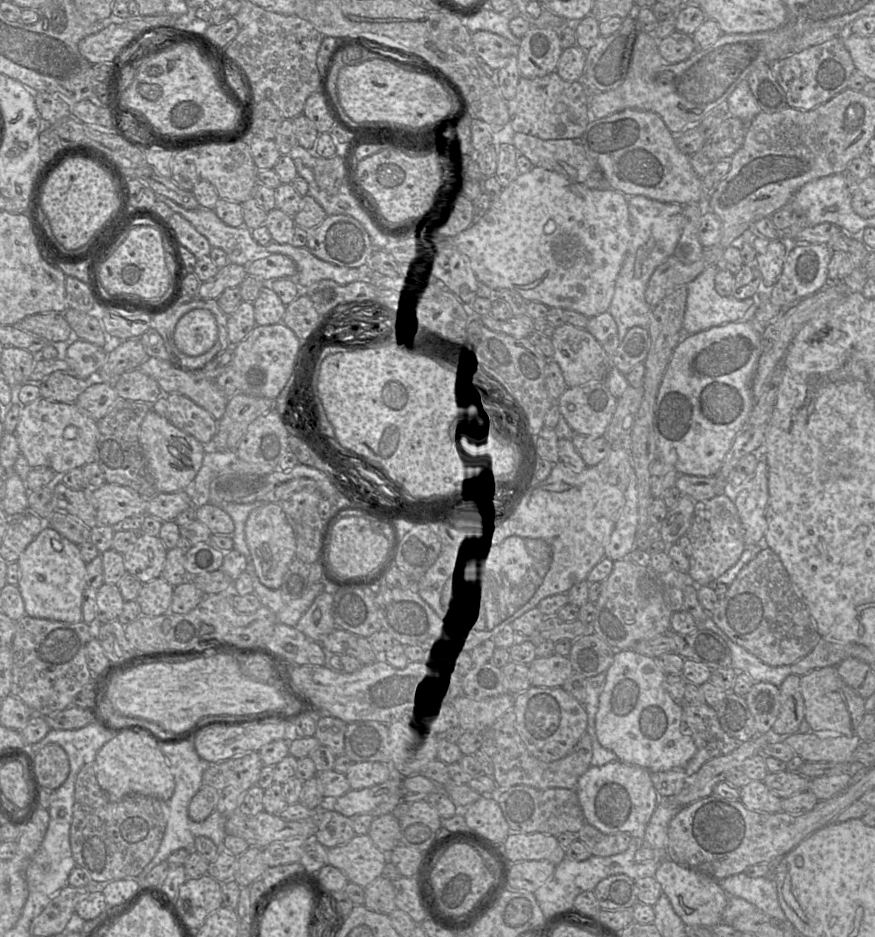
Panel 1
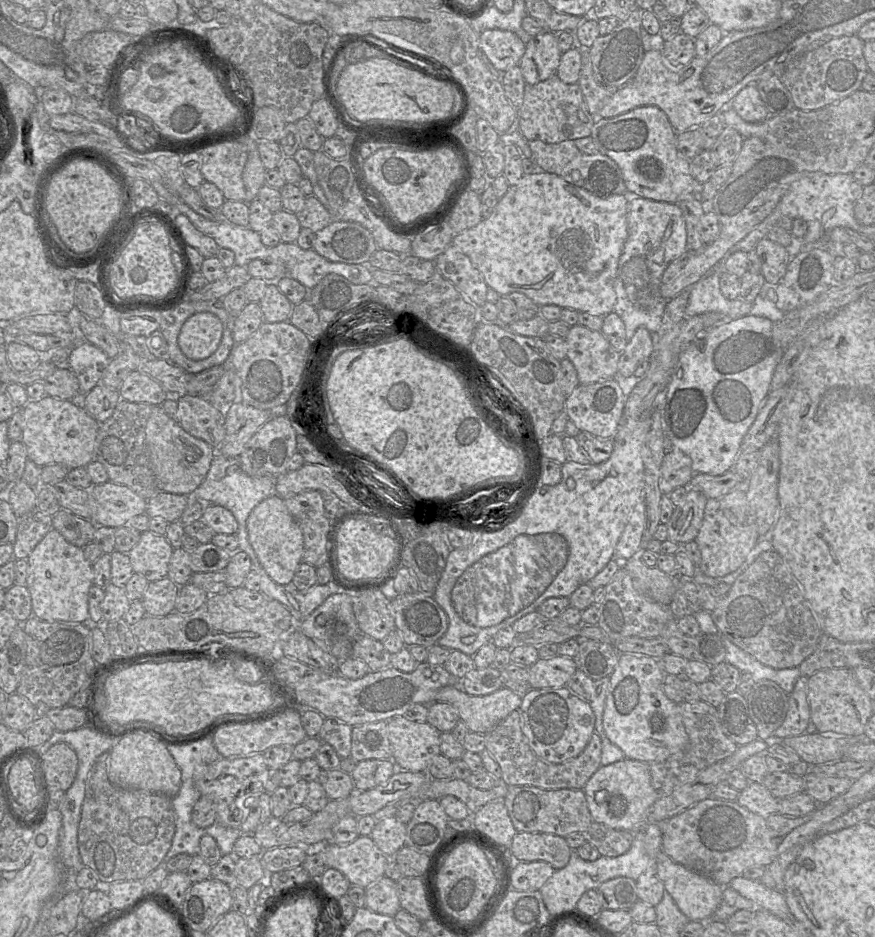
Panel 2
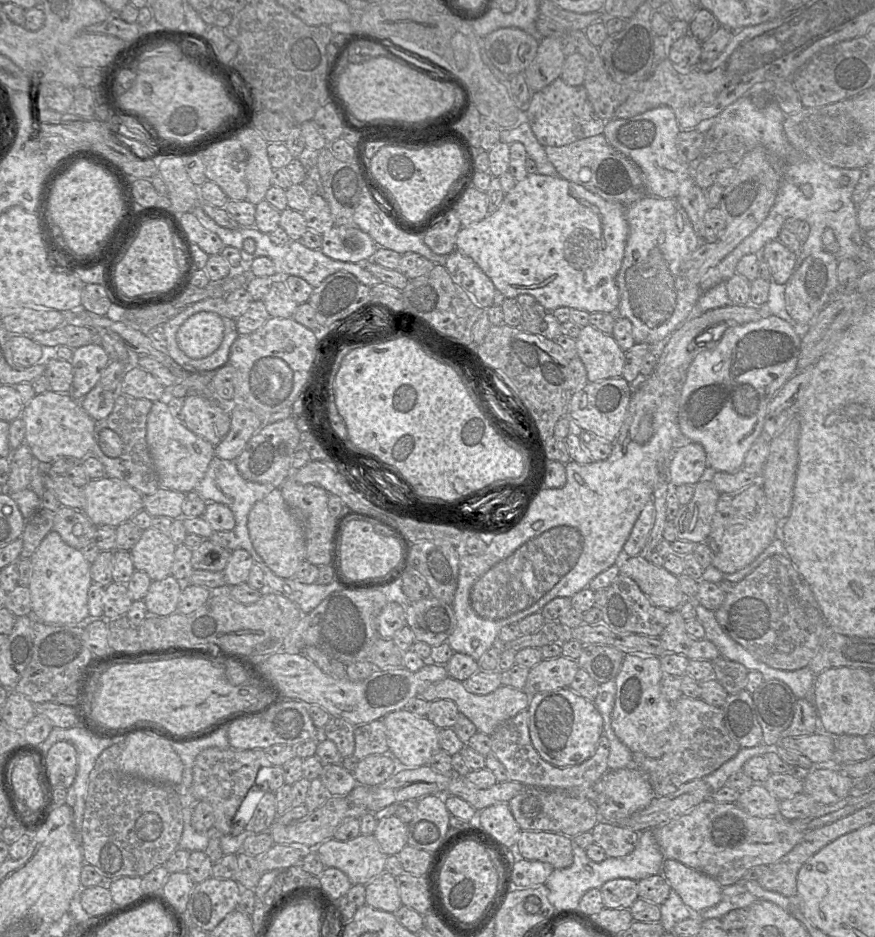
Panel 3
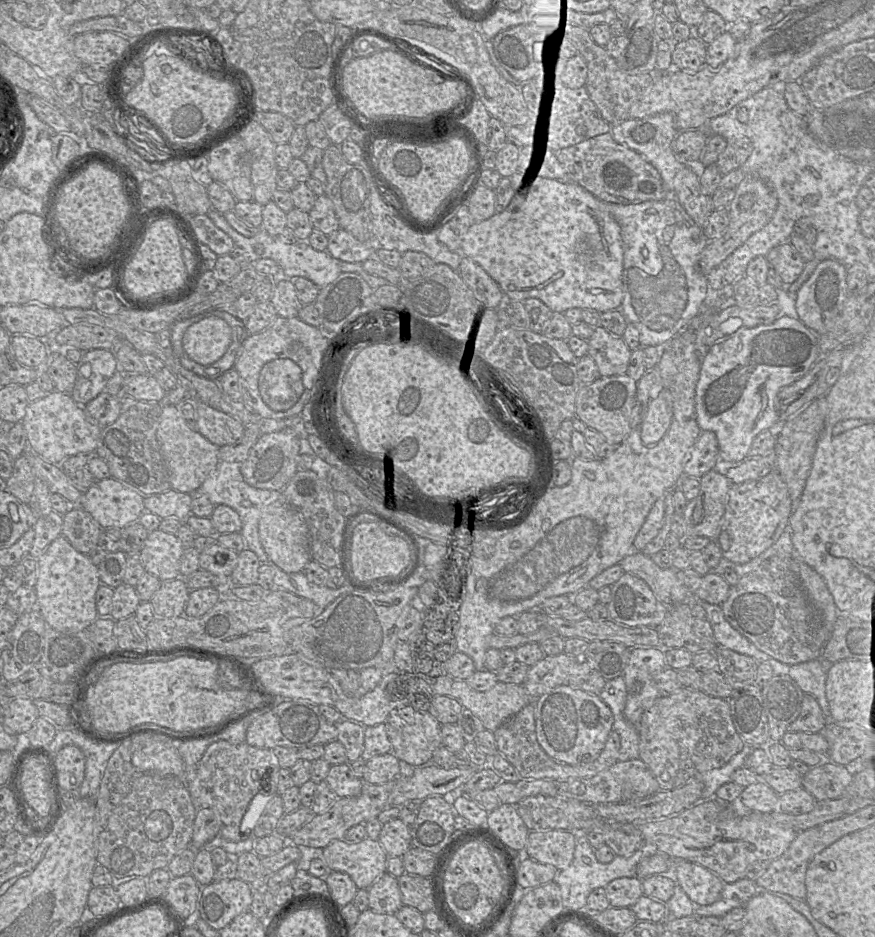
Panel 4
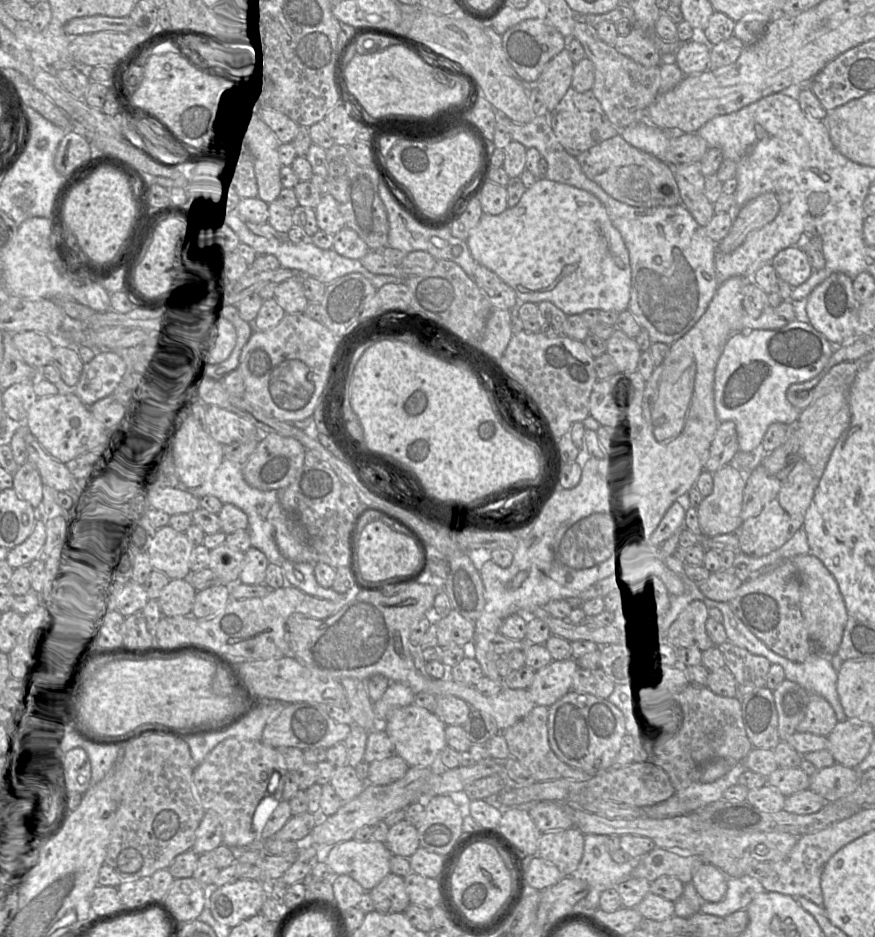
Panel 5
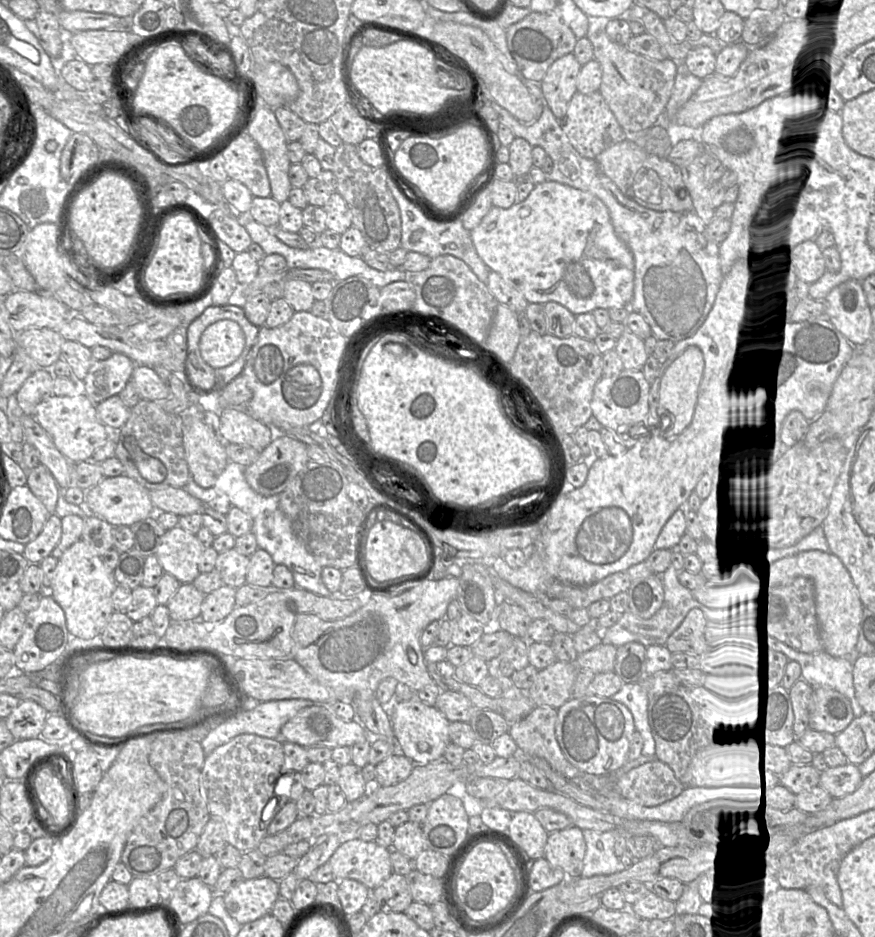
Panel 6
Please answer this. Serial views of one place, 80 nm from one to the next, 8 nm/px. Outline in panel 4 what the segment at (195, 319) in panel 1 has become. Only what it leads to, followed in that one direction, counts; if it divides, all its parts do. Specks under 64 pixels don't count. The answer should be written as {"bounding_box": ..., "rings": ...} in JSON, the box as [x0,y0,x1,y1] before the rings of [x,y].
{"bounding_box":[182,316,233,365],"rings":[[[207,316],[193,323],[182,338],[184,353],[201,365],[221,359],[233,338],[230,324],[218,316]]]}

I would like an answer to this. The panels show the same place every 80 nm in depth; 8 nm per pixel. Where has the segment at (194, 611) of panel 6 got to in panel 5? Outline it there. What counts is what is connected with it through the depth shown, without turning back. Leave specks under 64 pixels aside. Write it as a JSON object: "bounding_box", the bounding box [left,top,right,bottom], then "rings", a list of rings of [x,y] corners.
{"bounding_box":[157,579,196,617],"rings":[[[188,579],[170,580],[157,600],[163,617],[191,615],[196,593]]]}

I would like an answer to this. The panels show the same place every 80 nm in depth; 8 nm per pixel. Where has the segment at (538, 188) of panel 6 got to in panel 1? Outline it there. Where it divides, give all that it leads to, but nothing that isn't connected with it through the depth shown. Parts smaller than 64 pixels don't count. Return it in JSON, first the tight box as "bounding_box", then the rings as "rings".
{"bounding_box":[455,167,631,318],"rings":[[[533,167],[504,188],[488,212],[455,244],[468,258],[477,279],[491,289],[514,290],[527,301],[573,310],[591,318],[608,311],[631,239],[626,195],[615,189],[592,189],[557,172]]]}

